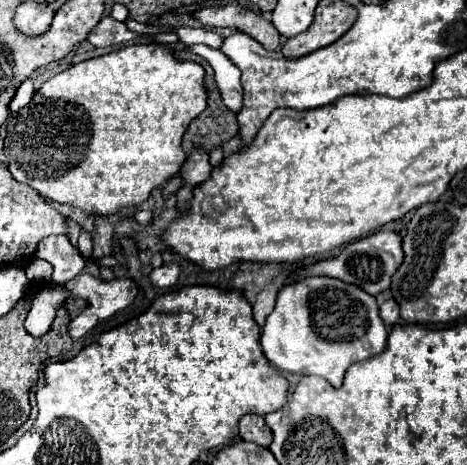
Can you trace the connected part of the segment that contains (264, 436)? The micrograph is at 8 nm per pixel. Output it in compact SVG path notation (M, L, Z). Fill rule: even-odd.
M246 414L246 416L242 416L242 420L238 422L238 428L240 428L240 438L242 438L242 440L256 442L256 444L260 444L260 446L264 446L264 448L268 448L270 442L272 442L272 432L270 432L270 428L266 426L264 416Z

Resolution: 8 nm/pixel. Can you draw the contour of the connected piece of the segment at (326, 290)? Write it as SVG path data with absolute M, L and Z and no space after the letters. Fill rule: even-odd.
M314 276L298 284L288 284L278 292L276 306L262 328L260 344L264 356L278 370L306 376L314 374L326 378L334 388L340 388L350 364L382 354L386 340L388 330L378 316L374 296L354 284Z

